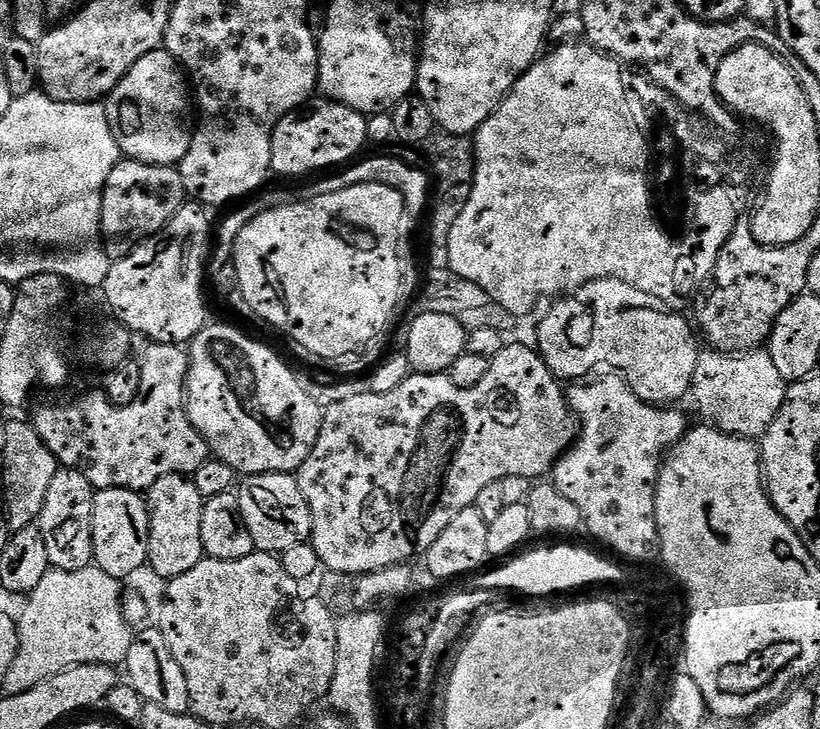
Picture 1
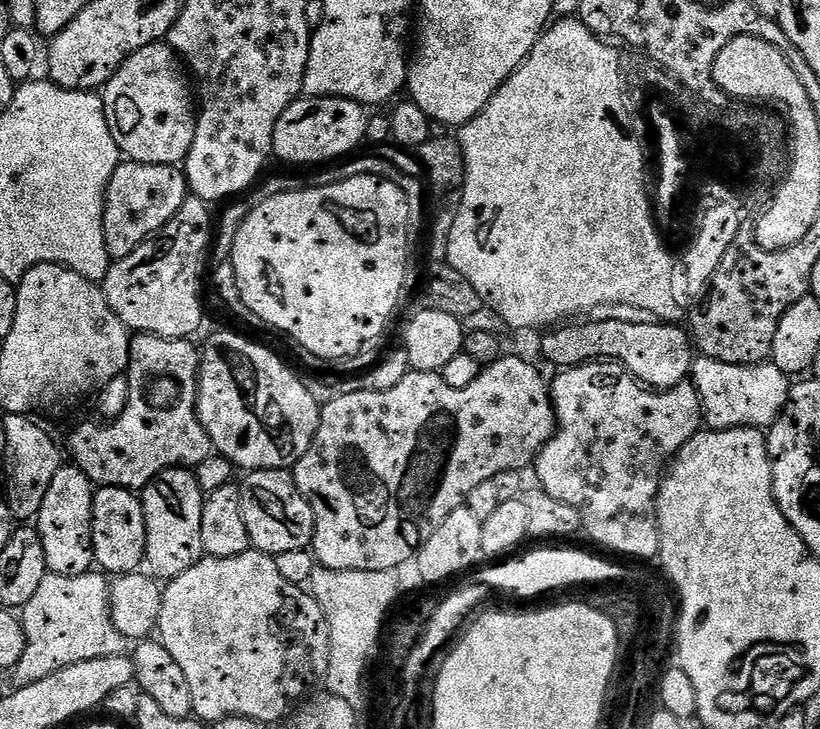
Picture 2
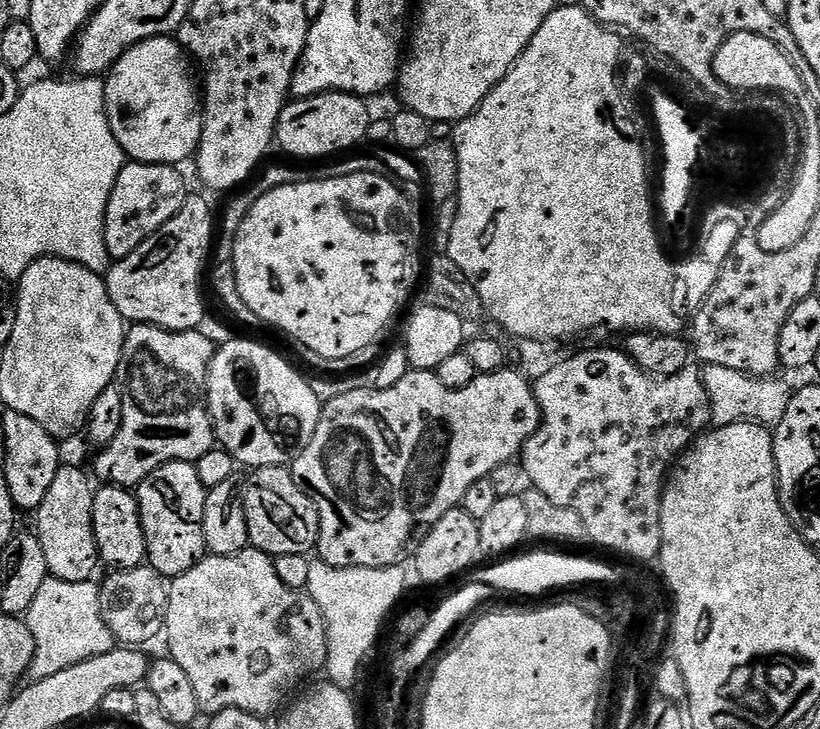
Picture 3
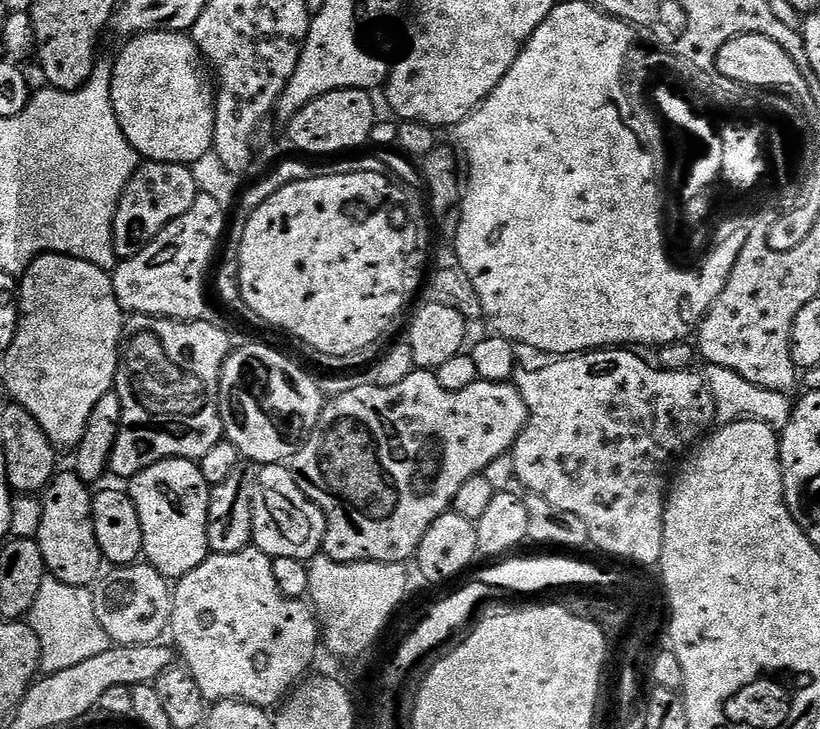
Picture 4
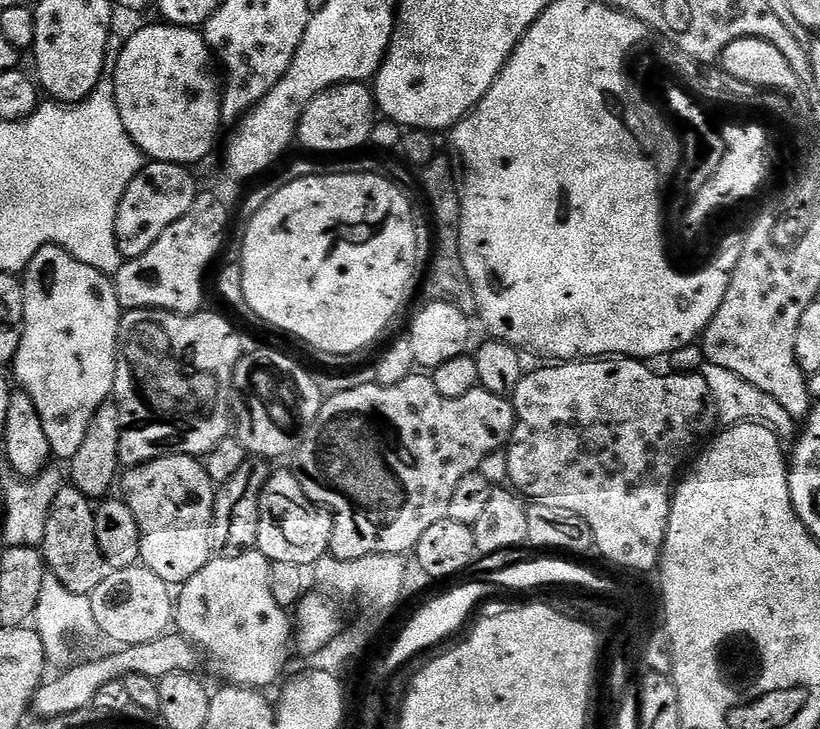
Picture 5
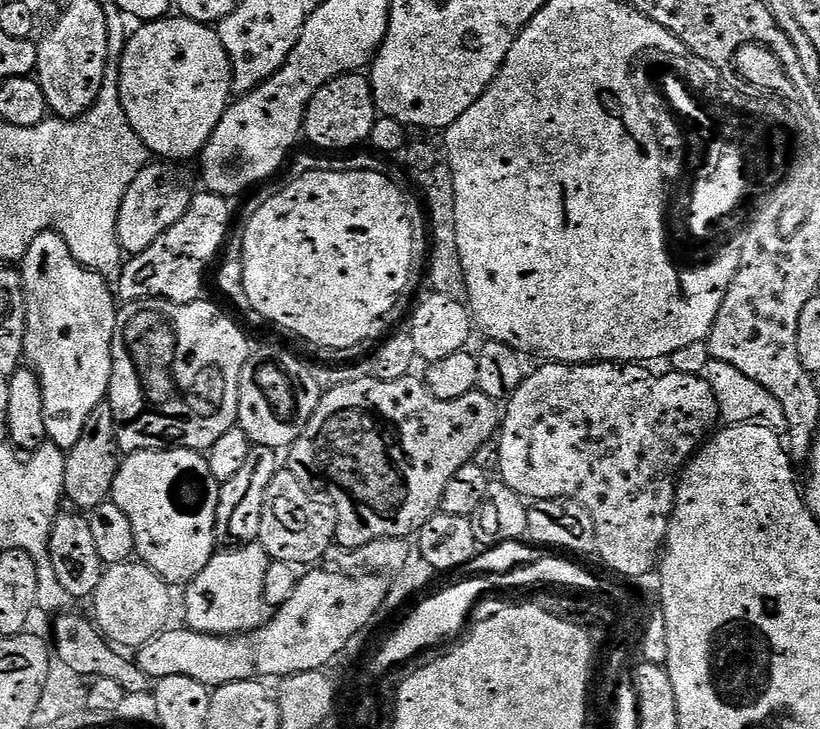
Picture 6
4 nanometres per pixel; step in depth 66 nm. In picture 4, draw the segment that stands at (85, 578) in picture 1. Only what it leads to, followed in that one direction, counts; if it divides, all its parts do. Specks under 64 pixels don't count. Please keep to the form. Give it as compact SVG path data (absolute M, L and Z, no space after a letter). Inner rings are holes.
M51 578L44 579L38 598L34 598L30 623L40 643L39 671L44 674L70 670L70 666L78 666L78 662L86 662L86 658L106 654L110 646L106 630L102 630L94 614L91 591L86 588L66 586Z

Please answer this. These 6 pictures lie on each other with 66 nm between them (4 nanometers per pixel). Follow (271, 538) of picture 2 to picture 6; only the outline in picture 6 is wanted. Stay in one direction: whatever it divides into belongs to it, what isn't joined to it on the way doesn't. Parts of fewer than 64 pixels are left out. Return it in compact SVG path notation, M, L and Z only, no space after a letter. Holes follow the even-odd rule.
M281 470L277 472L274 482L270 482L270 490L266 490L266 502L262 506L262 530L258 542L272 560L281 560L297 566L316 566L327 554L328 547L333 547L336 539L336 521L336 509L327 499L317 498L302 482L298 482L298 478L294 478L292 472Z

